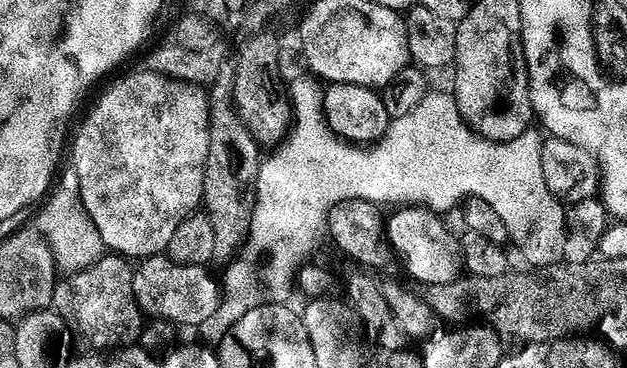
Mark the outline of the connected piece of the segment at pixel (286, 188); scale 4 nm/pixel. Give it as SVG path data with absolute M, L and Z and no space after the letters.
M302 75L287 82L286 97L290 102L290 128L275 146L277 149L260 162L260 170L254 178L256 193L254 189L254 208L250 213L248 235L236 256L223 266L223 303L216 314L198 326L198 333L205 337L201 337L205 342L220 342L224 334L231 330L232 324L246 315L246 311L259 305L283 305L289 300L292 289L294 293L293 281L298 270L308 259L308 252L315 247L320 233L322 237L325 232L330 207L343 201L411 203L413 206L424 206L439 215L447 215L456 204L459 206L469 199L479 199L492 207L498 219L506 223L511 244L520 248L521 255L532 264L529 266L543 267L563 262L566 209L550 191L550 187L546 187L546 179L542 179L544 143L541 134L535 133L535 128L530 127L509 141L491 141L472 132L458 111L455 96L451 92L429 91L422 103L414 107L414 111L389 120L388 130L384 132L377 153L355 153L352 150L355 148L341 143L324 121L324 95L321 86L311 76Z

